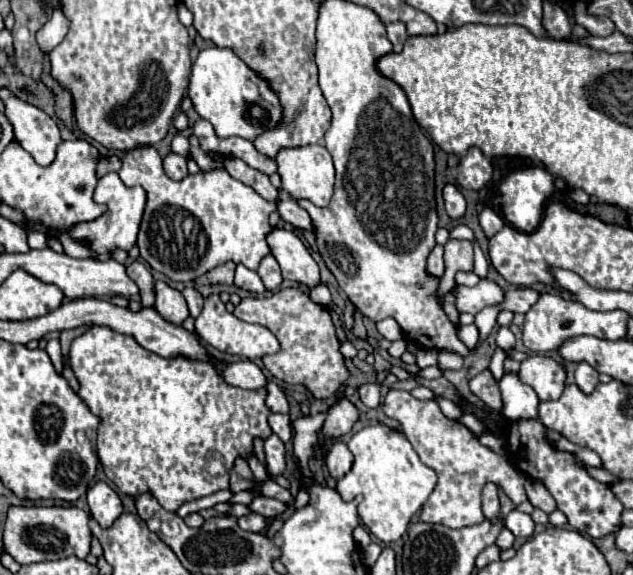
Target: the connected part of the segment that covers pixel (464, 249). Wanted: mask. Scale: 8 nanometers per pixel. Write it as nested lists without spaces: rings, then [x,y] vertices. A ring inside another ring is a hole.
[[[450,239],[444,245],[446,253],[444,253],[444,275],[440,277],[440,287],[438,287],[438,295],[444,297],[446,291],[450,291],[456,285],[454,275],[458,271],[472,271],[474,269],[474,245],[472,241],[454,241]]]

